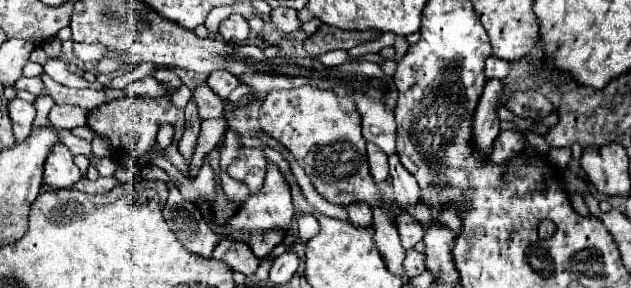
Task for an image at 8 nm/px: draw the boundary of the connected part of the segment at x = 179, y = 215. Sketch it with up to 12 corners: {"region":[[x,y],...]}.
{"region":[[161,168],[141,178],[163,180],[167,226],[189,252],[209,258],[219,236]]}

